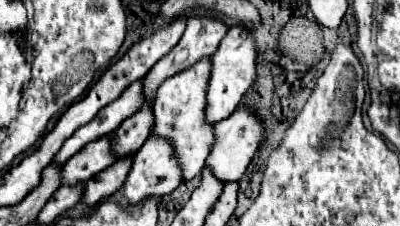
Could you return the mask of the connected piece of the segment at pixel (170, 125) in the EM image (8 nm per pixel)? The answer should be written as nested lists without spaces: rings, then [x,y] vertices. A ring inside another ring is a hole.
[[[210,59],[200,61],[194,69],[186,69],[186,73],[178,73],[178,77],[170,77],[170,81],[164,81],[162,89],[158,89],[158,97],[152,105],[154,125],[150,135],[162,137],[172,145],[174,157],[182,169],[182,181],[190,181],[202,171],[204,157],[210,151],[210,141],[214,141],[212,125],[202,121],[202,109],[206,105],[206,77],[210,75],[208,71]]]

